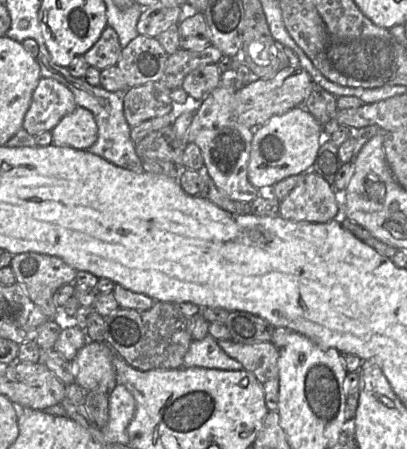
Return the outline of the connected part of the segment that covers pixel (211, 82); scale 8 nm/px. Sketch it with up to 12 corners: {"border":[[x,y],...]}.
{"border":[[217,64],[199,67],[184,78],[181,89],[204,101],[220,86]]}

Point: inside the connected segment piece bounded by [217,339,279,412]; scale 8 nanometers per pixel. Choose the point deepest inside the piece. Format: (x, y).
(261, 359)

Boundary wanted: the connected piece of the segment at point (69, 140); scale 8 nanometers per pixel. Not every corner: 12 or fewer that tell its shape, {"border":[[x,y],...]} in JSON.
{"border":[[78,107],[51,131],[52,145],[90,149],[91,111]]}

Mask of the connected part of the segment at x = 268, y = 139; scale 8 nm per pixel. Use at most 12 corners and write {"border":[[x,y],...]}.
{"border":[[303,107],[254,130],[247,169],[259,189],[314,163],[323,126]]}

